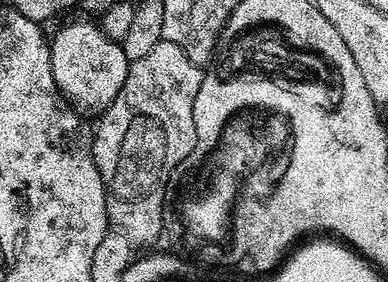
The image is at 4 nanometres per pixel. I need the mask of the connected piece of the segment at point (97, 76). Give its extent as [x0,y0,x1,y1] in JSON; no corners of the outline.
[50,19,131,113]

